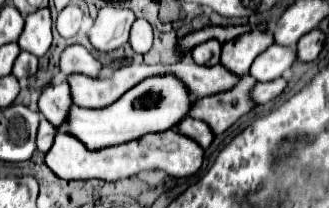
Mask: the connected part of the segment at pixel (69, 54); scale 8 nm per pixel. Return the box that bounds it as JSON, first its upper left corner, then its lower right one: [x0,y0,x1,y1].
[59,45,103,77]

